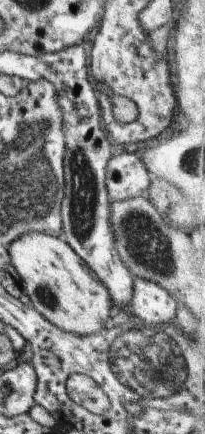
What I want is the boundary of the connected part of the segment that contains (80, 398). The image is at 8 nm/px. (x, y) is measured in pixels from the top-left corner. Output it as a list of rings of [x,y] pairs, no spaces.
[[[72,373],[67,378],[67,393],[76,404],[95,415],[104,414],[109,409],[109,398],[90,375]]]

